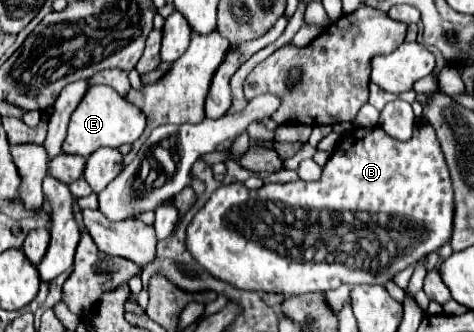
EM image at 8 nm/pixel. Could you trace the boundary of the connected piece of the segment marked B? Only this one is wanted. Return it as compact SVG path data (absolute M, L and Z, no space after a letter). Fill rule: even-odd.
M417 120L417 130L413 134L413 138L409 142L401 142L395 138L389 138L379 126L371 126L371 128L355 128L347 134L341 136L333 156L327 160L327 164L323 166L323 176L317 182L287 182L287 184L265 184L259 190L249 190L245 188L243 182L233 182L233 184L221 184L211 198L207 200L207 204L193 216L191 224L187 226L187 250L191 252L191 256L197 260L197 264L201 268L205 268L211 276L233 284L235 288L241 290L257 290L257 292L279 292L283 296L289 294L305 294L305 292L327 292L327 290L335 290L341 284L385 284L387 280L391 280L399 270L403 270L405 266L417 262L421 256L435 252L437 248L441 248L449 238L451 238L451 228L453 228L453 188L451 188L451 178L449 178L449 170L441 152L441 146L437 142L435 130L429 122L425 120ZM303 212L309 212L311 218L319 218L311 212L329 212L325 228L329 236L317 236L313 240L303 240Z

